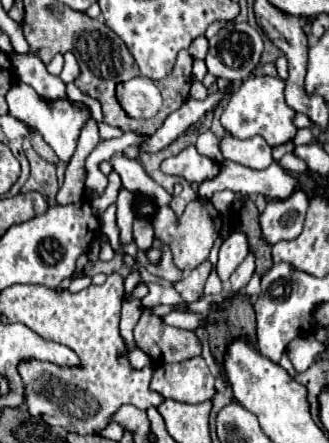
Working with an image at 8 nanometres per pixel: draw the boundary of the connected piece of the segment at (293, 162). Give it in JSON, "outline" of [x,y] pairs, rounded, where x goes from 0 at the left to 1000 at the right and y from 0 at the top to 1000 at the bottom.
{"outline":[[[891,345],[860,350],[854,363],[848,363],[848,372],[854,372],[860,381],[872,381],[872,386],[927,386],[927,381],[933,381],[927,363],[915,363],[909,354],[897,354]]]}

